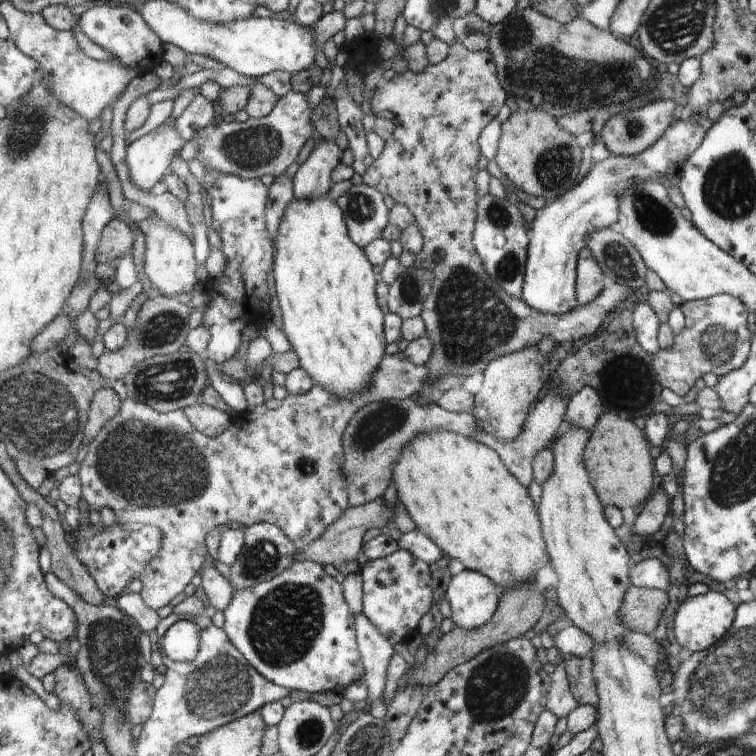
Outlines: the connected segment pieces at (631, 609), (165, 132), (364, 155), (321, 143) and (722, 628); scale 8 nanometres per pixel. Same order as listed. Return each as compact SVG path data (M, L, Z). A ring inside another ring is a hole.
M633 584L625 595L622 604L621 620L630 631L651 634L658 626L658 621L668 606L668 596L660 589L637 587Z
M176 120L172 124L161 124L158 128L152 130L150 133L138 138L126 149L126 166L128 166L128 174L134 186L142 190L142 192L150 192L162 177L169 170L170 164L173 163L174 156L180 154L180 150L186 144L184 137L178 134L176 128Z
M338 86L334 90L332 99L336 100L336 108L338 112L338 122L340 128L348 138L348 148L353 155L352 169L360 176L366 174L366 170L374 158L370 156L368 150L368 141L366 139L366 130L362 125L362 119L365 115L360 106L352 100L352 96Z
M322 137L318 142L315 142L294 170L293 198L296 198L296 200L310 200L310 198L326 195L331 188L330 174L342 162L343 153L344 151L338 146L336 138Z
M709 590L706 594L688 597L680 604L673 620L673 630L681 648L690 654L707 651L733 626L734 606L724 594Z

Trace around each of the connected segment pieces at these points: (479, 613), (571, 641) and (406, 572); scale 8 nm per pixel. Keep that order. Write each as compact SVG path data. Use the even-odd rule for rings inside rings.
M465 568L460 574L453 576L445 594L452 611L452 622L458 628L468 628L468 630L484 626L492 618L492 614L496 612L499 605L499 590L499 587L492 580L484 576L482 572L476 572L476 570Z
M564 623L554 636L554 646L560 652L560 658L565 656L590 657L592 652L592 638L575 624Z
M398 548L381 559L369 560L361 568L363 599L362 610L366 618L378 628L390 644L406 642L418 630L420 618L430 613L434 604L431 588L432 569L429 564L414 558L413 553Z

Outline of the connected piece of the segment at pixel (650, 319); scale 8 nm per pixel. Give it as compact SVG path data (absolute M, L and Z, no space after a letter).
M646 302L636 303L633 310L633 330L638 344L650 355L654 356L661 348L658 344L660 322L654 309Z

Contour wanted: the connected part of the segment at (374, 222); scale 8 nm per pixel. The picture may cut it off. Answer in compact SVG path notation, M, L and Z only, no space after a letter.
M352 185L337 199L352 242L365 249L380 236L391 213L382 202L382 194L369 185Z

